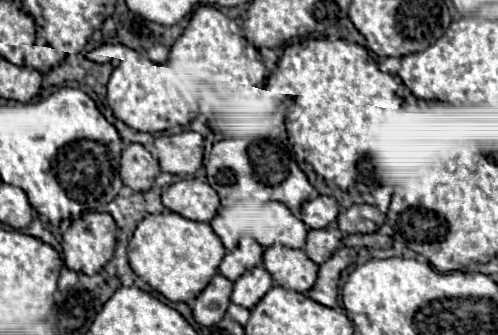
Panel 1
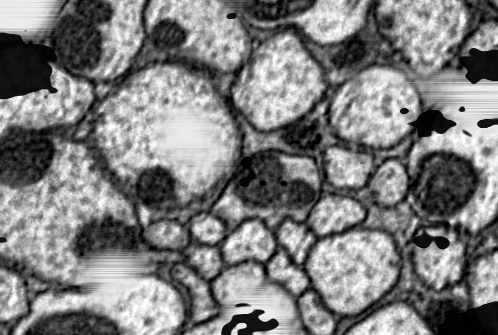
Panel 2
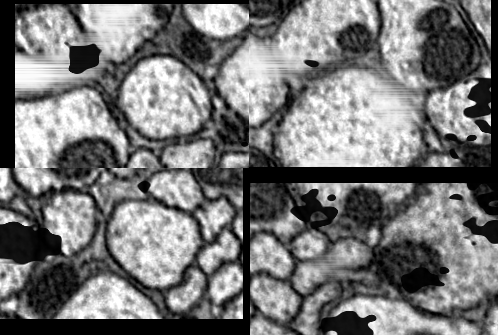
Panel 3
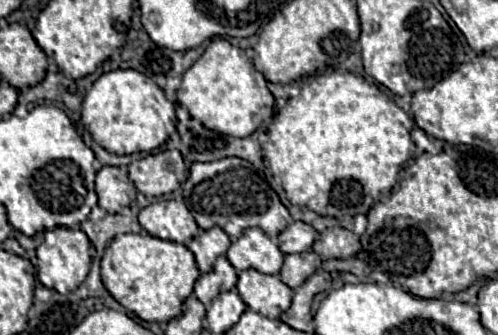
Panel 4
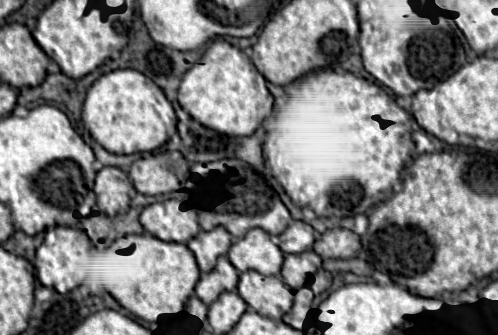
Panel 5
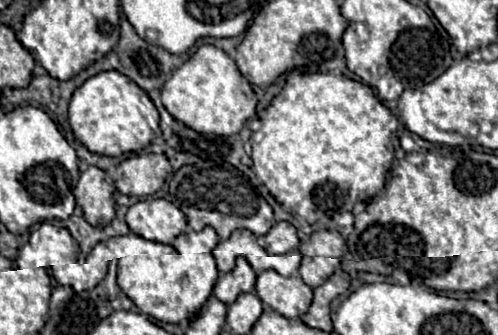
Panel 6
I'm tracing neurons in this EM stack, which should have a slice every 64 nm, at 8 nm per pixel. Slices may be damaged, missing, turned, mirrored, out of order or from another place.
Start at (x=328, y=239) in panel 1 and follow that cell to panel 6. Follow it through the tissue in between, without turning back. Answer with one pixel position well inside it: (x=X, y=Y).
(x=315, y=269)

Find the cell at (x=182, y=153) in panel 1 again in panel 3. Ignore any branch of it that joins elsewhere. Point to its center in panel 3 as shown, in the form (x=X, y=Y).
(x=190, y=161)

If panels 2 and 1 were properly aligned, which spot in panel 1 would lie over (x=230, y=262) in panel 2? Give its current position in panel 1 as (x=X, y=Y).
(x=299, y=246)

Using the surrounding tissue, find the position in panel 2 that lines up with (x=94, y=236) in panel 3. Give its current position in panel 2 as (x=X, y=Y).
(x=411, y=268)

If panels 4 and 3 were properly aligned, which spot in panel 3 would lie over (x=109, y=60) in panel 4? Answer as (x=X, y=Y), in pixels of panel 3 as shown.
(x=149, y=44)

